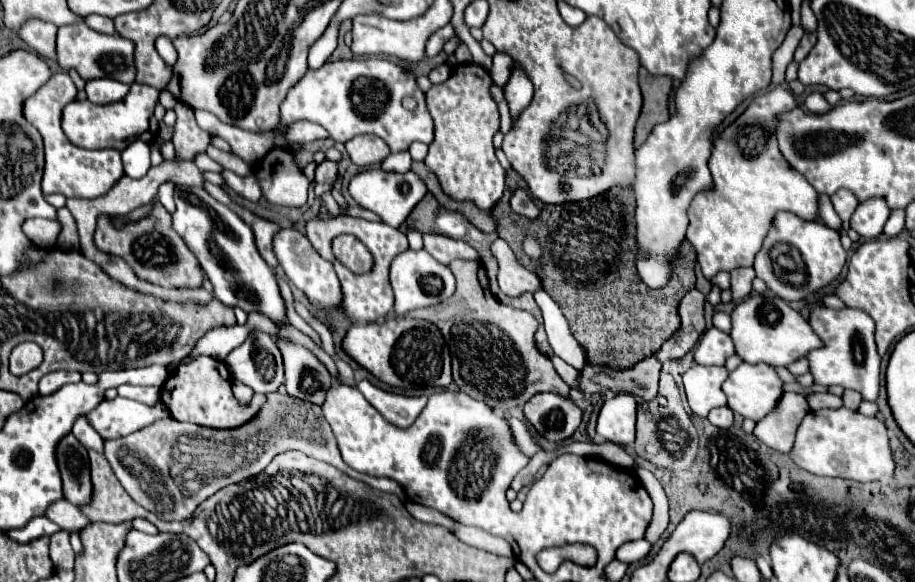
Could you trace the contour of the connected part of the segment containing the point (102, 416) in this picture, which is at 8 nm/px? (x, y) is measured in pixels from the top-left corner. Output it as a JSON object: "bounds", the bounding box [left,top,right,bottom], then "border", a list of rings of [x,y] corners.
{"bounds":[87,396,169,440],"border":[[[117,396],[115,400],[99,402],[99,406],[95,406],[91,414],[87,414],[87,420],[103,440],[109,440],[109,438],[123,438],[167,416],[169,412],[163,404],[157,404],[151,408],[141,402],[133,402]]]}

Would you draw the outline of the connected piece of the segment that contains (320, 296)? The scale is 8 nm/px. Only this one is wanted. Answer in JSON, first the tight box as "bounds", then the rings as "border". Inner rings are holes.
{"bounds":[273,228,341,308],"border":[[[285,228],[285,230],[279,230],[273,238],[273,252],[279,260],[279,264],[283,266],[287,278],[297,286],[301,288],[307,298],[311,300],[311,304],[315,306],[321,306],[321,308],[335,308],[339,302],[341,302],[341,286],[339,286],[339,280],[335,276],[335,270],[331,266],[331,262],[323,260],[311,246],[309,246],[309,240],[307,236],[303,236],[301,232],[297,230],[291,230],[291,228]]]}

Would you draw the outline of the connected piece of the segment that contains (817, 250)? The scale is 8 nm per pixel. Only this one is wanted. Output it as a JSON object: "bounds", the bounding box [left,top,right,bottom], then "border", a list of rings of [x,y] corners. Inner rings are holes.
{"bounds":[755,212,847,300],"border":[[[779,212],[775,214],[773,222],[771,222],[771,230],[767,232],[767,238],[763,240],[763,246],[759,250],[759,254],[755,256],[755,272],[759,278],[765,280],[767,288],[771,292],[775,292],[777,296],[781,296],[783,300],[801,300],[805,298],[807,294],[811,292],[817,292],[819,288],[823,288],[825,284],[833,282],[841,268],[845,266],[845,260],[847,260],[847,252],[843,250],[841,242],[839,242],[839,234],[831,228],[827,228],[825,224],[821,222],[815,222],[815,220],[803,220],[791,212]],[[777,242],[785,242],[785,244],[791,244],[795,248],[799,248],[801,256],[803,256],[803,262],[805,262],[805,270],[807,270],[807,282],[803,286],[791,286],[787,282],[781,282],[775,274],[773,274],[773,268],[771,268],[771,258],[769,258],[769,250],[773,244]]]}

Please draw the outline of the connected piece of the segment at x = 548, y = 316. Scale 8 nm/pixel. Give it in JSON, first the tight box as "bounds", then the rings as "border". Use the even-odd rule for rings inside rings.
{"bounds":[535,290,585,370],"border":[[[537,290],[535,294],[535,302],[539,304],[541,312],[543,312],[543,320],[545,320],[545,330],[549,336],[549,344],[553,348],[553,352],[563,358],[567,364],[571,364],[573,368],[581,370],[585,366],[585,350],[579,346],[579,342],[573,338],[569,324],[561,312],[561,308],[557,306],[557,302],[553,298],[549,298],[547,292]]]}

